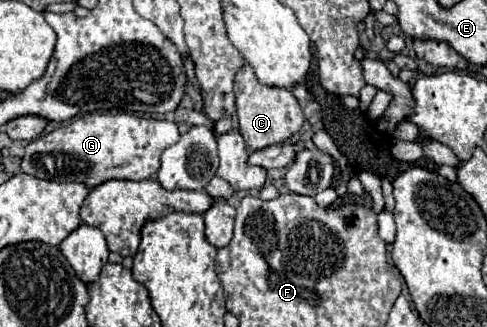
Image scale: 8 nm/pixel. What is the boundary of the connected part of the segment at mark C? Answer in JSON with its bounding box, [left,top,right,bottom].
[235,65,305,149]

